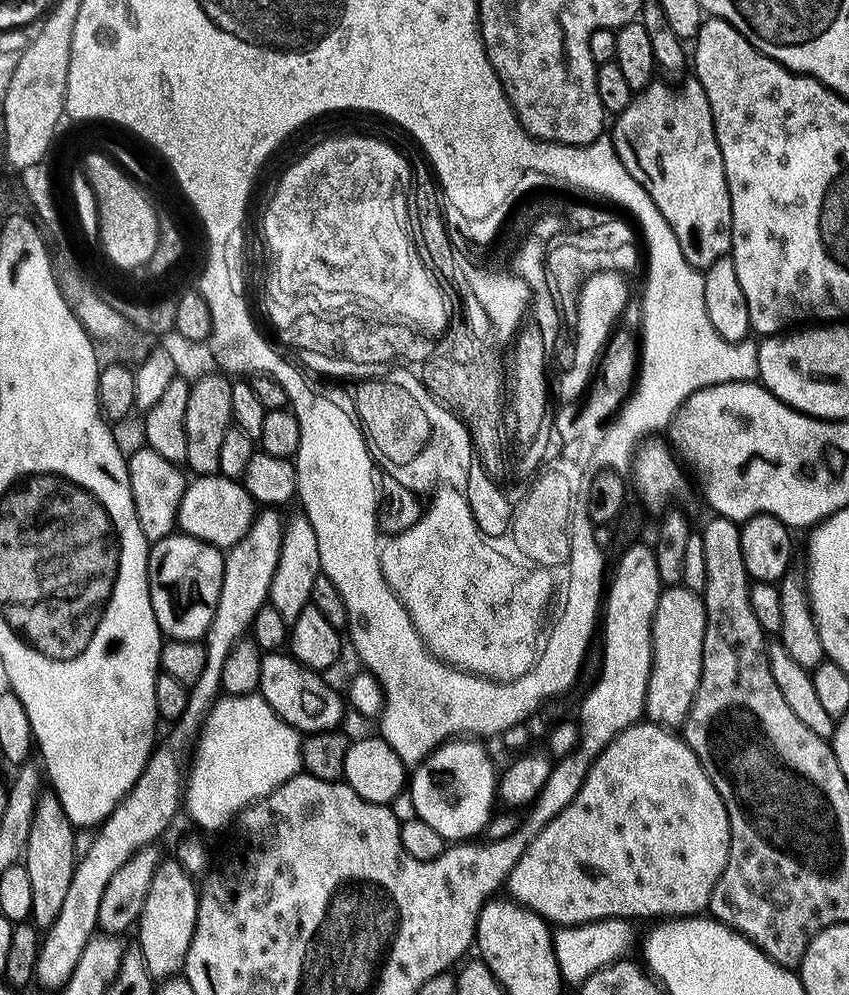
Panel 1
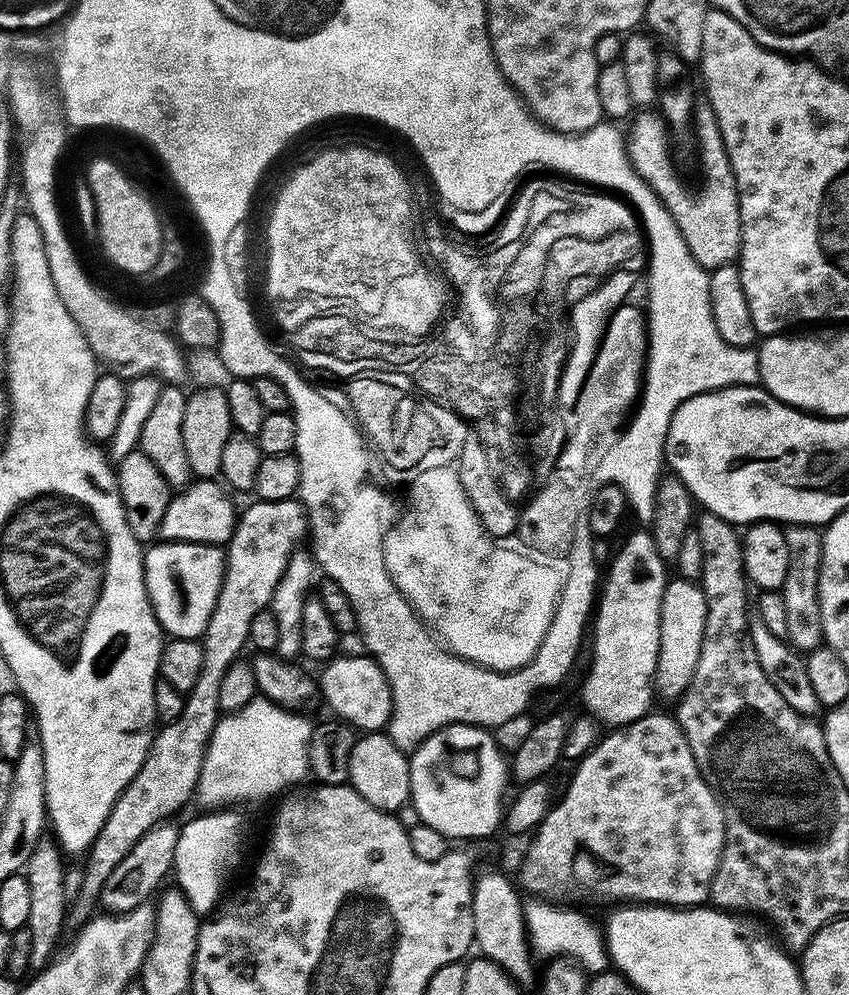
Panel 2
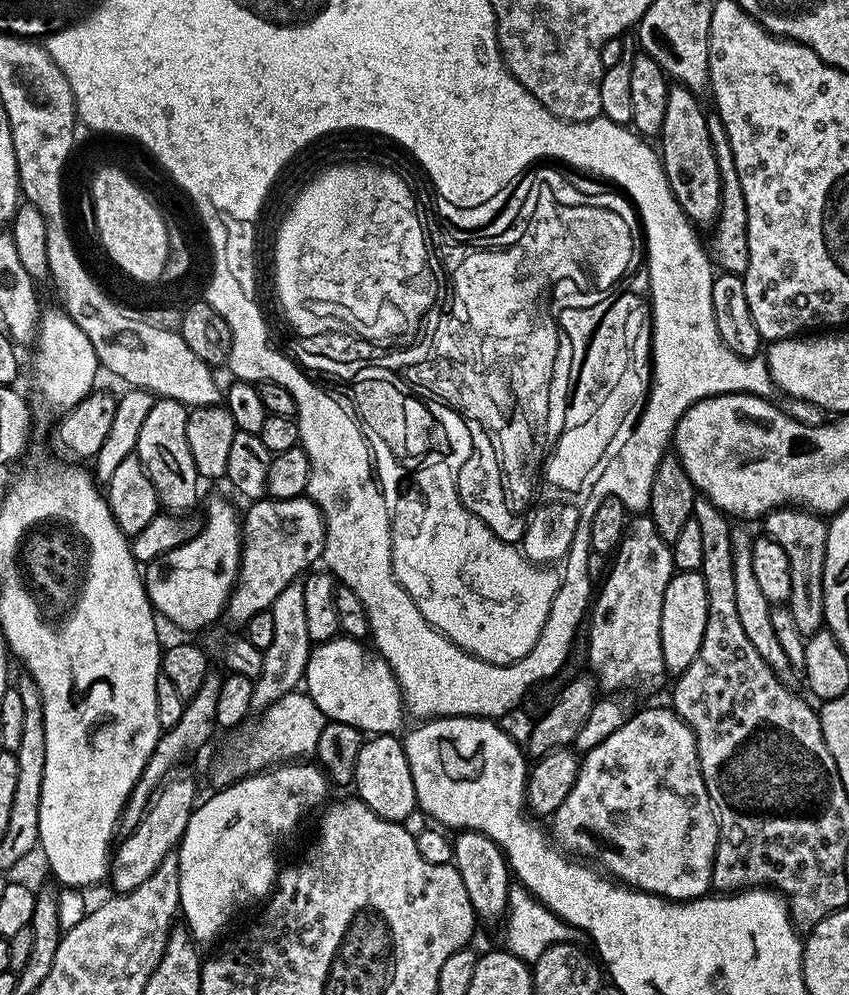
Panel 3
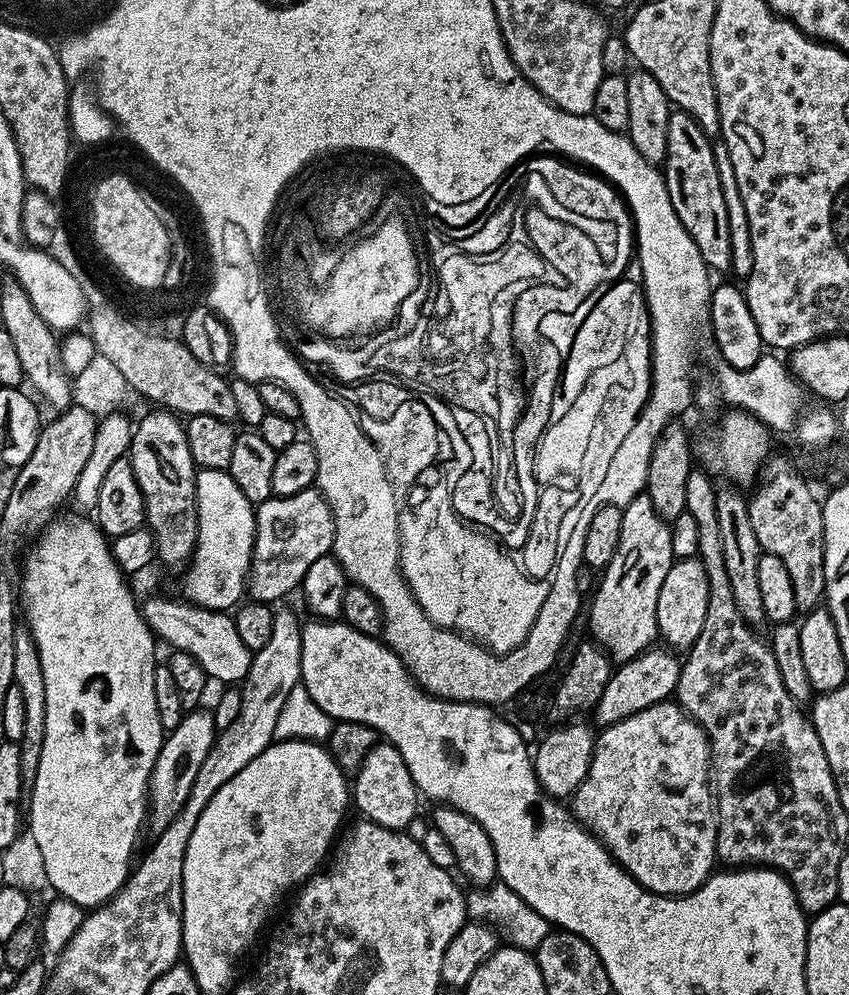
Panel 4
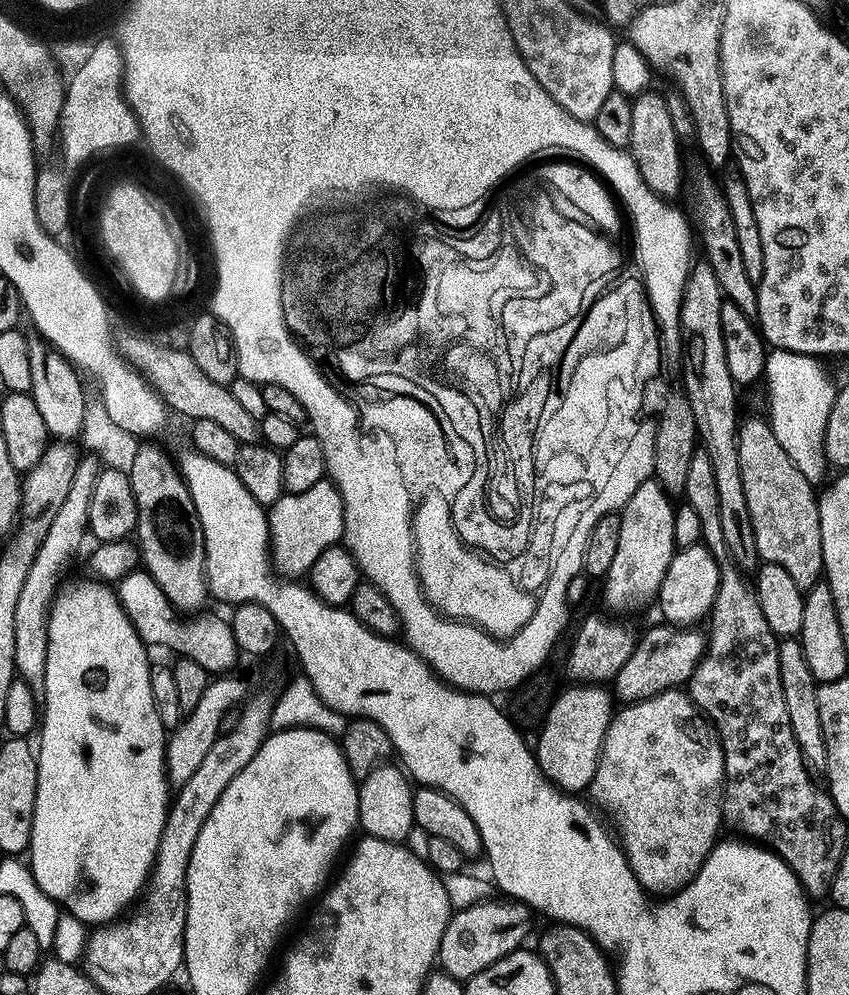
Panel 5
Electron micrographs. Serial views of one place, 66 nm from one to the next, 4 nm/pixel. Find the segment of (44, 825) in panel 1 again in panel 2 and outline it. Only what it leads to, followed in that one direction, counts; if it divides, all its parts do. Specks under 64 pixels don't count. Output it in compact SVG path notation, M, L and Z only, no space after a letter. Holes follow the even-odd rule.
M44 838L31 854L24 871L24 875L30 882L28 927L34 930L32 968L36 970L48 967L57 951L56 943L59 942L60 935L64 932L64 919L67 921L70 916L70 900L64 890L67 869L62 858L64 856L61 849L51 839Z

